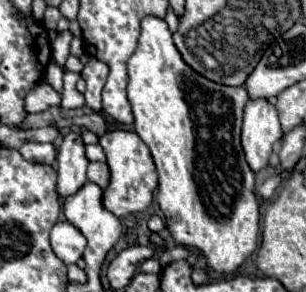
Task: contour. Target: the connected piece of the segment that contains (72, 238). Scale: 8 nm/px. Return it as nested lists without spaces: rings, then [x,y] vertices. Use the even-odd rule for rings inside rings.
[[[68,221],[56,223],[52,233],[50,233],[50,245],[54,249],[54,253],[66,263],[76,263],[84,249],[86,249],[86,239],[82,237],[82,233]]]

